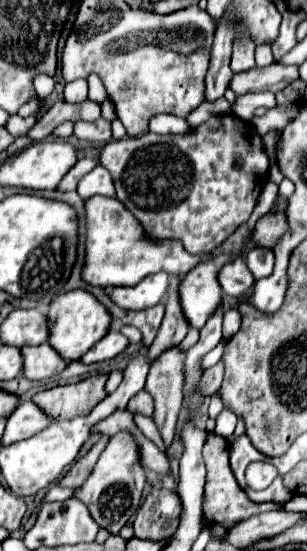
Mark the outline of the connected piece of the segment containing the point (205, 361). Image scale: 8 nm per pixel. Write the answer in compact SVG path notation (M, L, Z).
M224 339L224 341L220 341L210 353L206 353L204 357L202 357L202 361L200 361L200 369L204 371L204 369L208 369L208 367L212 367L212 365L216 365L218 361L220 361L220 357L222 357L222 353L224 353L224 345L226 345L228 341Z

